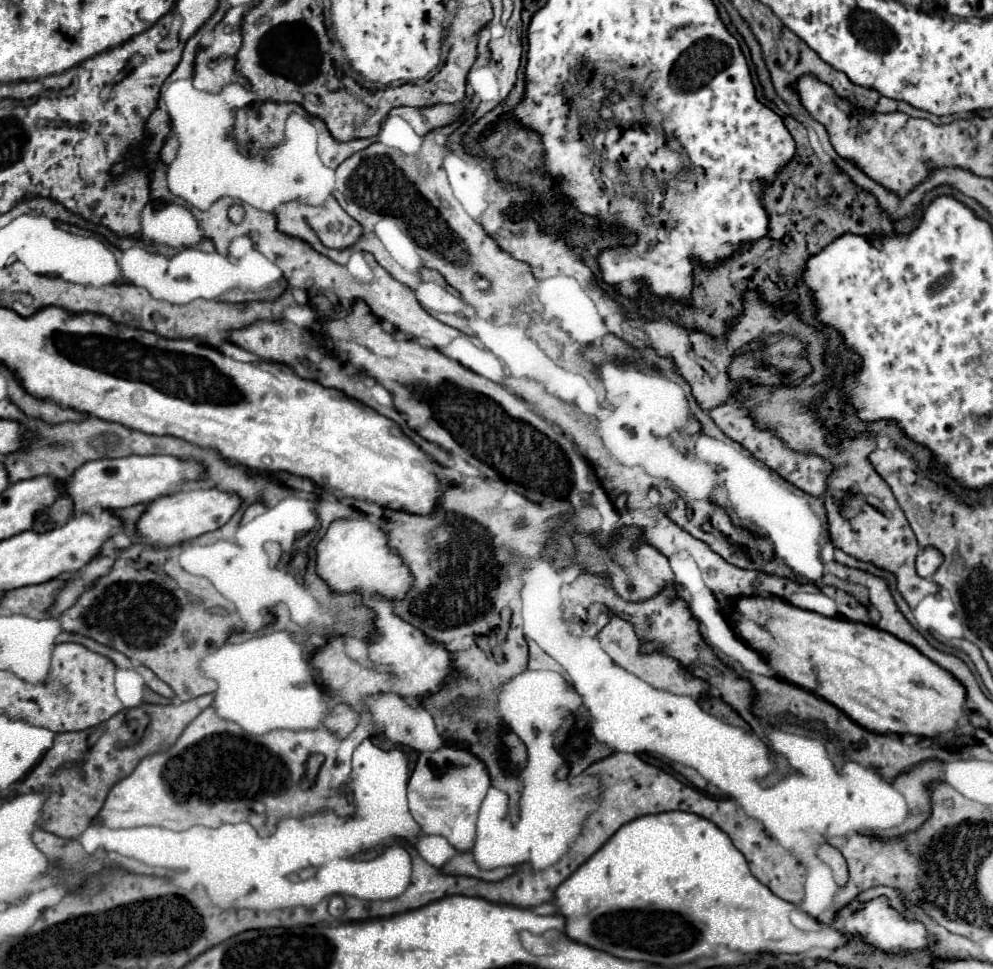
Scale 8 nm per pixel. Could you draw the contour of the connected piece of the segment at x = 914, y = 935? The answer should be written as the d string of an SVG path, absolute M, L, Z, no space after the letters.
M874 899L866 905L860 905L858 901L854 901L850 907L846 907L844 911L840 911L840 915L844 915L844 925L842 931L846 935L864 935L864 939L868 943L872 943L878 949L884 949L888 953L896 953L896 951L916 951L916 949L924 949L930 943L930 937L926 933L926 929L920 923L910 923L904 921L892 907L888 907L886 899Z

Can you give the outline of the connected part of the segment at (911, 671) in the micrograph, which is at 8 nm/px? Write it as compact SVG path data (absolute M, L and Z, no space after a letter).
M738 597L738 601L734 603L730 615L728 615L728 621L734 625L734 631L736 635L754 651L758 651L766 663L776 671L778 677L782 677L784 681L788 683L794 683L798 687L804 687L808 691L812 691L814 695L826 699L828 703L840 707L852 721L856 721L858 725L862 725L864 729L868 731L876 731L876 733L914 733L914 735L924 735L924 737L934 737L934 739L954 739L954 745L964 745L964 743L970 743L974 739L972 731L974 727L970 725L970 711L966 711L964 707L964 701L966 701L966 691L964 687L948 673L944 671L942 667L938 667L936 663L932 663L928 657L920 655L920 651L916 651L916 647L896 639L894 635L888 635L886 631L880 631L872 625L866 625L866 623L852 623L848 619L840 619L840 617L824 617L820 613L814 613L814 611L806 611L806 609L800 609L800 607L794 607L786 601L780 601L780 599L770 599L770 597Z

